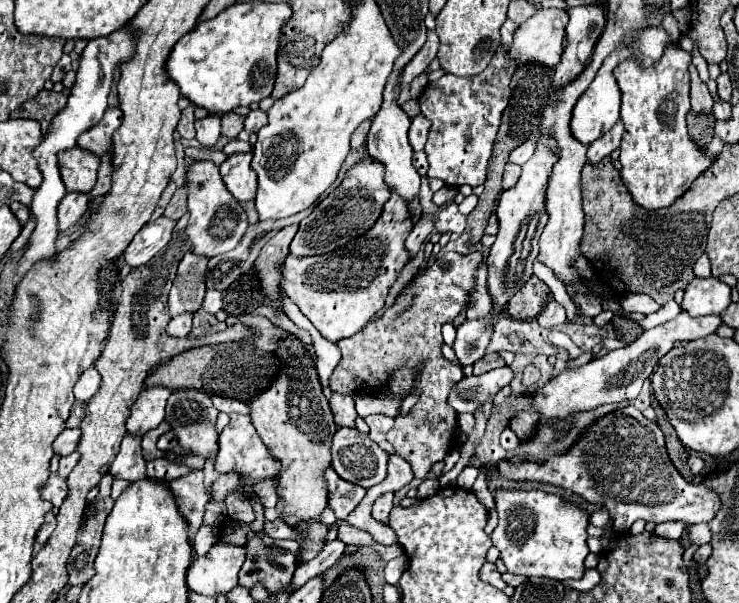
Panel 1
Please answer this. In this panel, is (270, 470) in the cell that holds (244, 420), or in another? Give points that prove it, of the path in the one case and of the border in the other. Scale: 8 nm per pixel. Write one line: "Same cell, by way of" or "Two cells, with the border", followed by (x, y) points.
Same cell, by way of (257, 465), (267, 463)

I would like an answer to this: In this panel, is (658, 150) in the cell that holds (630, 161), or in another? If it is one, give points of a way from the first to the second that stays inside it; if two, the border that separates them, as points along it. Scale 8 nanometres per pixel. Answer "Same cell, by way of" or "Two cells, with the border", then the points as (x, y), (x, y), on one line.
Same cell, by way of (632, 156), (646, 156)

